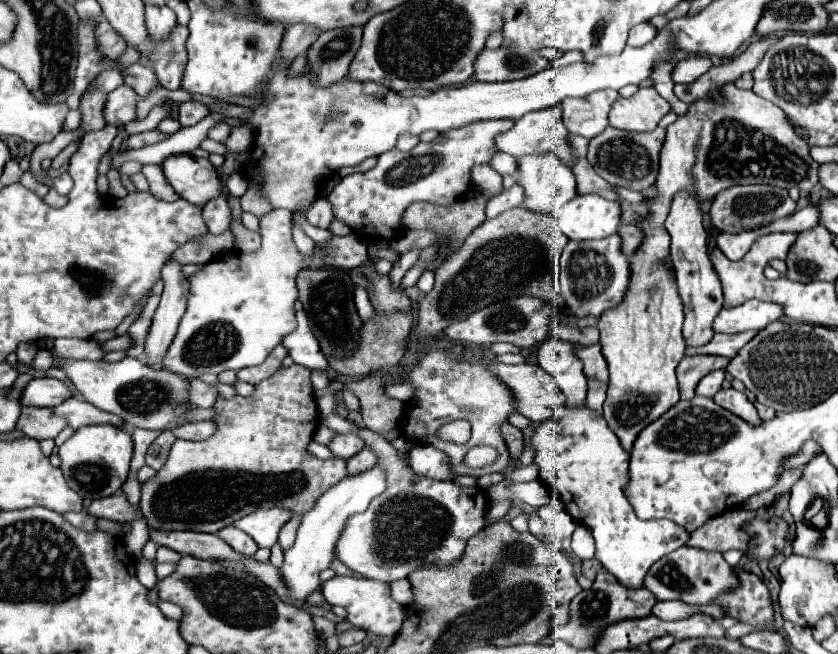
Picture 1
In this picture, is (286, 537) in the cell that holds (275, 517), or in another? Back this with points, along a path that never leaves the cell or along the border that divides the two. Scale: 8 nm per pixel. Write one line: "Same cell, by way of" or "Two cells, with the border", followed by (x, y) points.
Two cells, with the border (278, 542), (279, 532), (281, 531), (281, 528), (289, 520), (292, 520), (296, 515)

